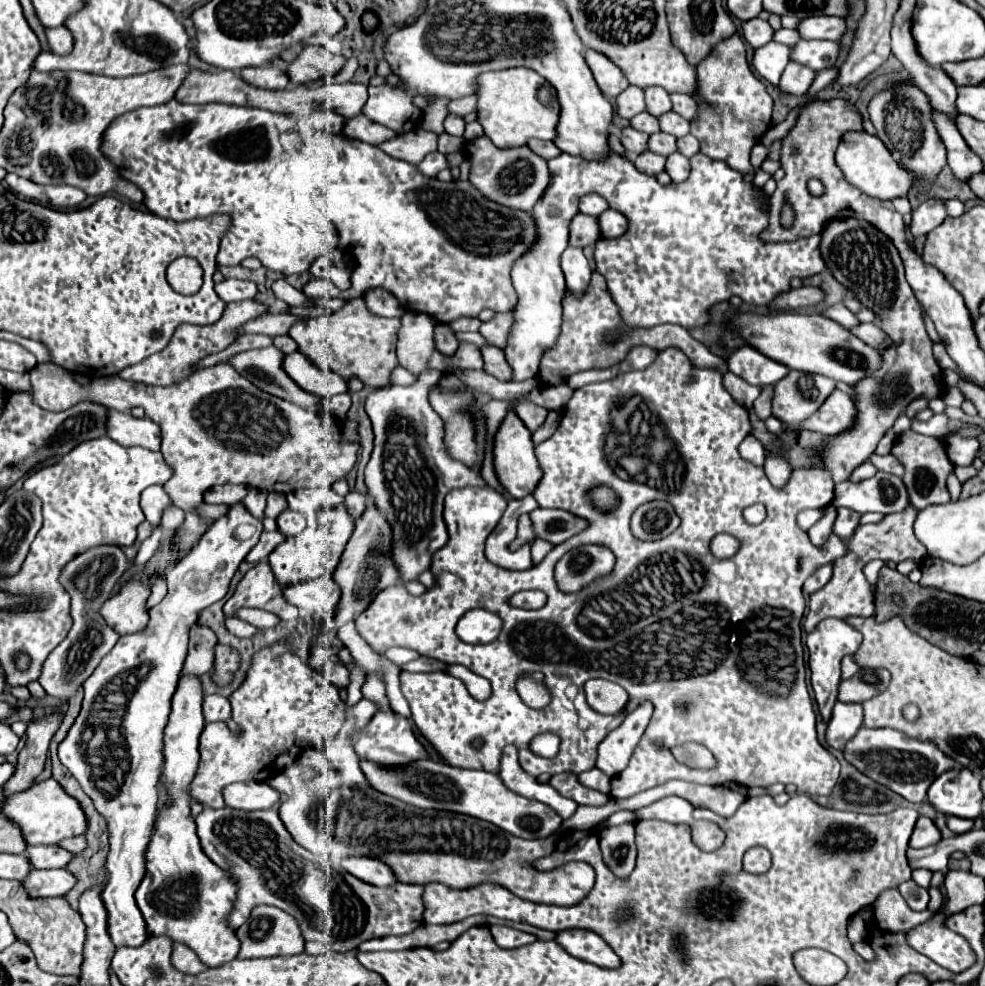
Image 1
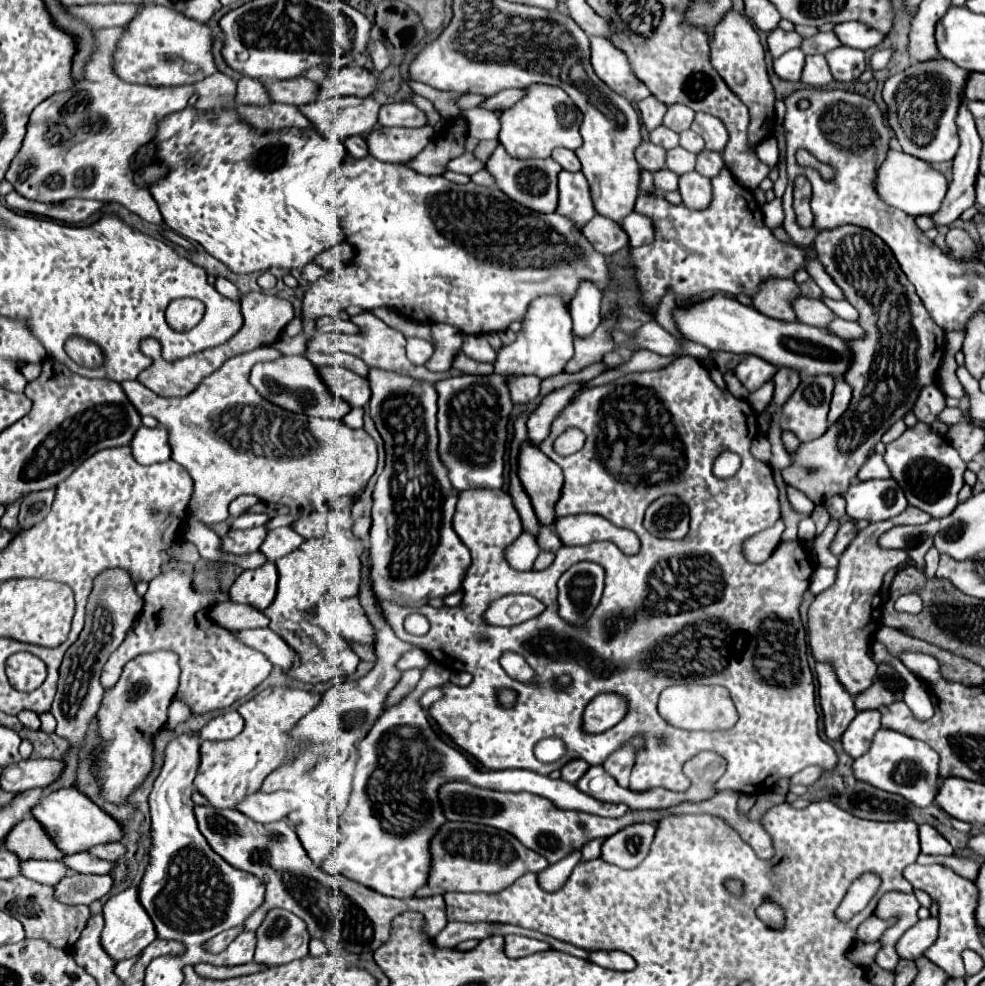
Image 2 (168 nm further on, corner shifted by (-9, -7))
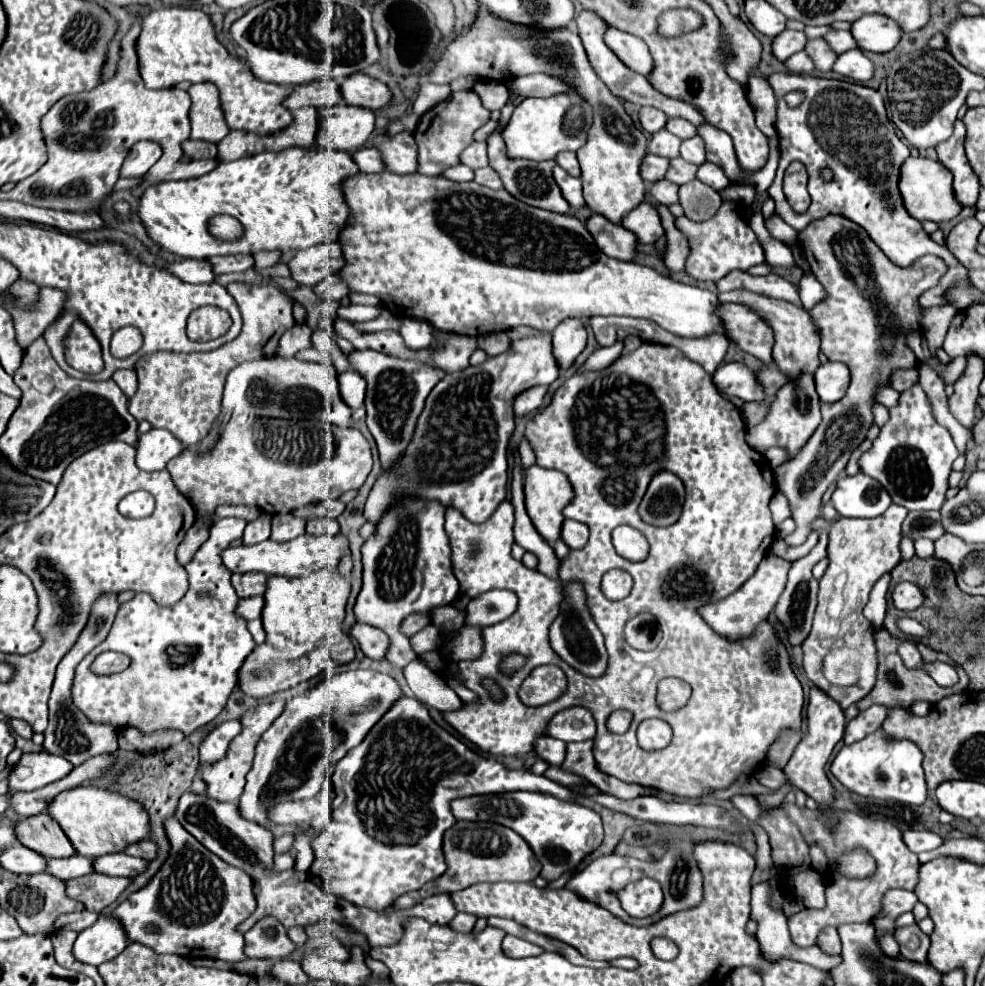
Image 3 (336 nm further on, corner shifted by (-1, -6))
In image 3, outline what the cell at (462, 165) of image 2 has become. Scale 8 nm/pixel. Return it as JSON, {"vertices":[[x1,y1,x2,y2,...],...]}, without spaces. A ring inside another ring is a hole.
{"vertices":[[473,142,473,144,469,144,461,152,459,160,461,160,461,164,469,166,471,170,477,170,477,168,487,166,487,144,485,142]]}

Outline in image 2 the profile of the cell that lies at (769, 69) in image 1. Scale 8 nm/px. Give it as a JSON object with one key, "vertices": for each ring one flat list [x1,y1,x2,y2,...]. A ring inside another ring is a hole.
{"vertices":[[791,49,779,59,775,59,775,73,787,81,799,81,805,65,805,53,801,49]]}

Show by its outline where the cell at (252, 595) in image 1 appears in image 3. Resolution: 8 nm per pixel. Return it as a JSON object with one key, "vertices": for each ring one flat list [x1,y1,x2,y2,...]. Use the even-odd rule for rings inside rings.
{"vertices":[[247,572,247,574,233,574,231,578,233,588,239,598,249,596,263,596,267,586,267,576,263,572]]}

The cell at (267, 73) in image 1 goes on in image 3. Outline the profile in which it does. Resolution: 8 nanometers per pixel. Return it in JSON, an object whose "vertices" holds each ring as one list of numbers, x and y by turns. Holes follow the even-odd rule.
{"vertices":[[315,80,311,84,299,84,293,86,291,96,283,100,283,106,289,110,297,110,301,106,313,106,313,108,323,108,323,106,333,106,341,102,339,96,339,84,329,80,329,90,323,86,323,82]]}

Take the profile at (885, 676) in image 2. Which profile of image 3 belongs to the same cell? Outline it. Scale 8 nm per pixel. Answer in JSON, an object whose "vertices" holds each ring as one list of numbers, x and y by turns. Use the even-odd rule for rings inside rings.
{"vertices":[[885,628,875,630,875,646,877,646,877,658,879,658,877,684,875,684,875,688,873,688,863,700,859,700,859,702,855,704,859,710,869,708,867,702,869,702,871,706,873,706,873,704,881,704,881,706,887,706,887,708,891,708,891,706,909,708,909,706,911,706,913,702,917,702,917,700,925,700,925,702,929,702,929,704,935,704,935,702,939,702,943,696,959,694,959,692,965,692,965,690,969,688,969,676,967,676,967,672,965,672,959,664,955,664,955,660,951,660,947,654,937,652,937,650,925,646,925,644,919,644,919,650,921,650,921,656,923,656,925,662,935,662,935,660,939,660,939,662,947,662,947,664,951,664,951,666,957,668,957,672,959,672,959,684,955,684,955,686,951,686,951,688,939,686,939,684,937,684,925,670,921,670,921,668,907,668,907,666,903,664,901,656,899,656,899,652,897,652,899,644,901,644,901,640,899,640,899,638,893,638]]}

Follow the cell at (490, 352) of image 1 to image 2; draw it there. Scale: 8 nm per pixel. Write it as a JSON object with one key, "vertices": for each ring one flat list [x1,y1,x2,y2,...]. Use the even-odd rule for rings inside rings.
{"vertices":[[511,377,509,391,513,403,531,403,541,393,539,377]]}

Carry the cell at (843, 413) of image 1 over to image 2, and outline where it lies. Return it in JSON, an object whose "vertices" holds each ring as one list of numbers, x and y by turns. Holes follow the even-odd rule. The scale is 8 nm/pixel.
{"vertices":[[841,379,835,383,831,409,829,409,829,423,835,423,843,415,843,411,849,407,849,401,851,401,851,385,847,385,847,381]]}

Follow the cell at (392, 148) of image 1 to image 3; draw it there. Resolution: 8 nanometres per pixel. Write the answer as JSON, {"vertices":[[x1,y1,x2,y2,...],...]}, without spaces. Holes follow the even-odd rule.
{"vertices":[[473,90,451,92,447,100,431,108,423,114,417,130,415,140,419,146,419,168,417,172,423,176,441,176,445,168,459,164,459,152,467,148,473,140,473,132,489,120,489,110,481,106,481,100]]}

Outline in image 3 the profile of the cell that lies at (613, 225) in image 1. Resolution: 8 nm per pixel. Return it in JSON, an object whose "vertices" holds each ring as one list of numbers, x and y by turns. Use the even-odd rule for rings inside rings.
{"vertices":[[643,202,637,208,633,208,621,224,637,236,639,244,653,244,665,232,657,210,649,202]]}

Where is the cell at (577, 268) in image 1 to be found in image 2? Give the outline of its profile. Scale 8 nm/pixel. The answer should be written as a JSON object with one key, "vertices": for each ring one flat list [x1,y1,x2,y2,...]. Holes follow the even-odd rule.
{"vertices":[[585,281,579,287,575,299,569,305,575,337,589,337,597,329,597,325,601,323,601,299,603,297,593,283]]}

